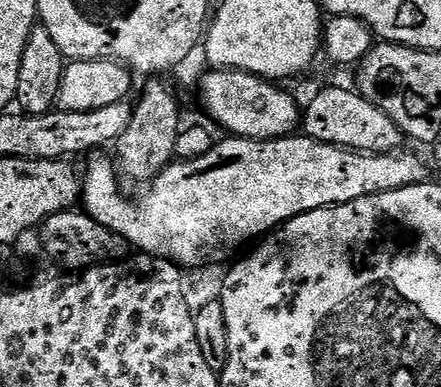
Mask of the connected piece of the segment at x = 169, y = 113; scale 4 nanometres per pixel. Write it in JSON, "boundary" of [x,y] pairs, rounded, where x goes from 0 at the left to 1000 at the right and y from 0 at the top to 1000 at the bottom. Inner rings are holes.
{"boundary":[[[345,199],[329,212],[336,217],[329,220],[317,258],[306,258],[295,318],[259,372],[259,411],[268,424],[270,450],[283,465],[290,460],[308,473],[327,473],[317,478],[342,475],[345,465],[365,452],[372,434],[399,411],[395,364],[404,364],[413,326],[408,266],[399,258],[388,220],[363,204],[370,202]]]}

